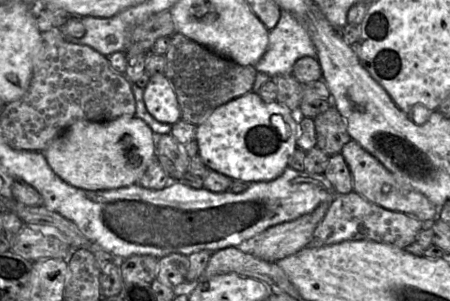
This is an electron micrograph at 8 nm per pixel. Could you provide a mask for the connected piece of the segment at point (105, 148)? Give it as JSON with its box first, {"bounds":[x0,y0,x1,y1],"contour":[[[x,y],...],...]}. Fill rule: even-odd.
{"bounds":[43,116,156,190],"contour":[[[136,116],[108,121],[79,120],[43,152],[49,166],[68,184],[85,190],[106,190],[137,184],[156,157],[155,133]]]}

